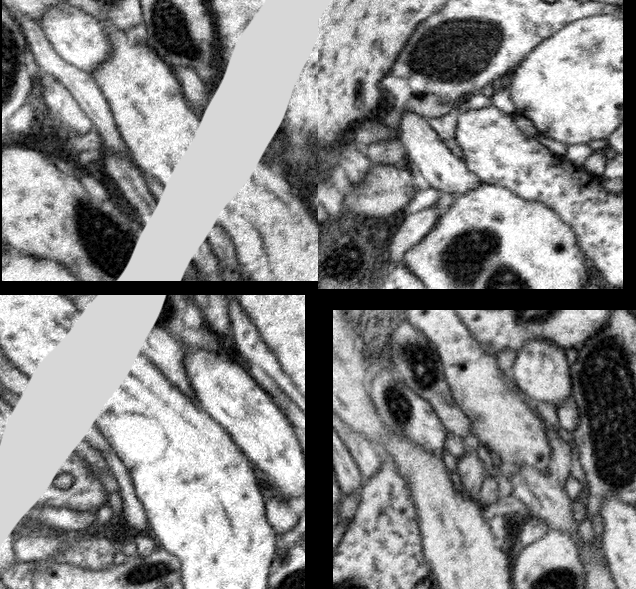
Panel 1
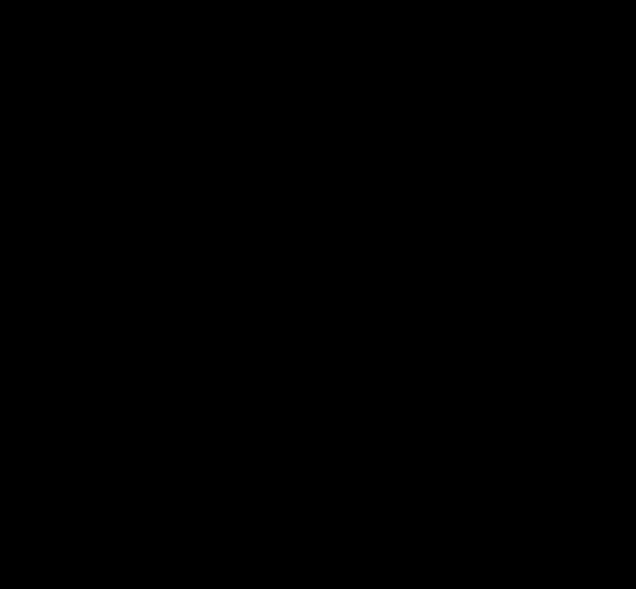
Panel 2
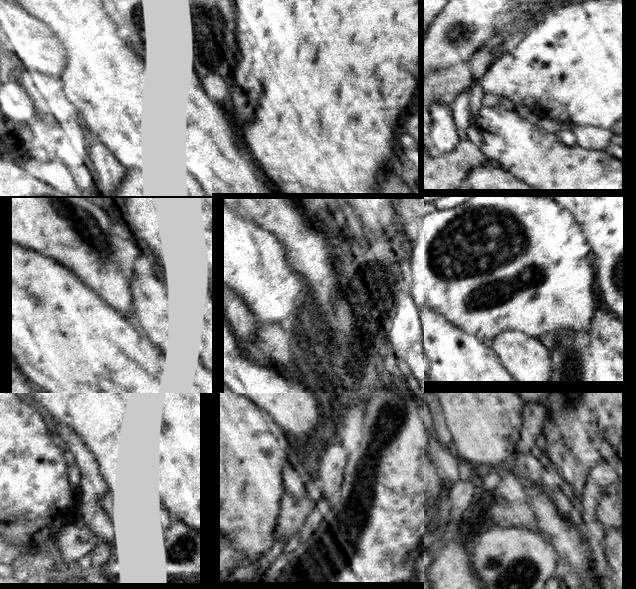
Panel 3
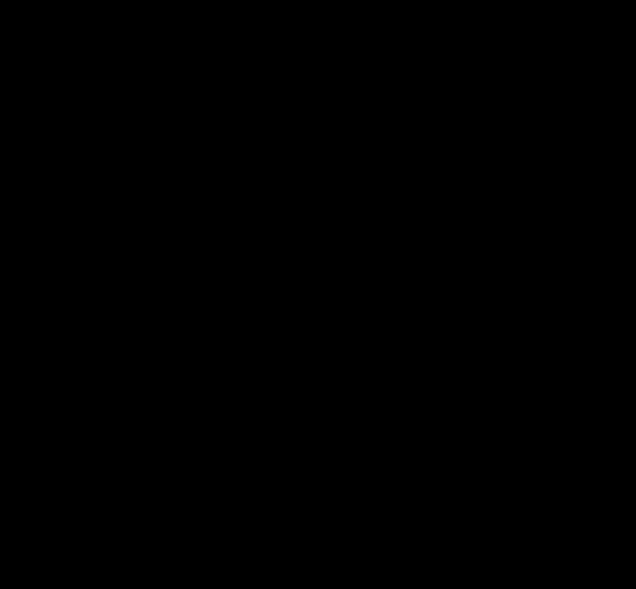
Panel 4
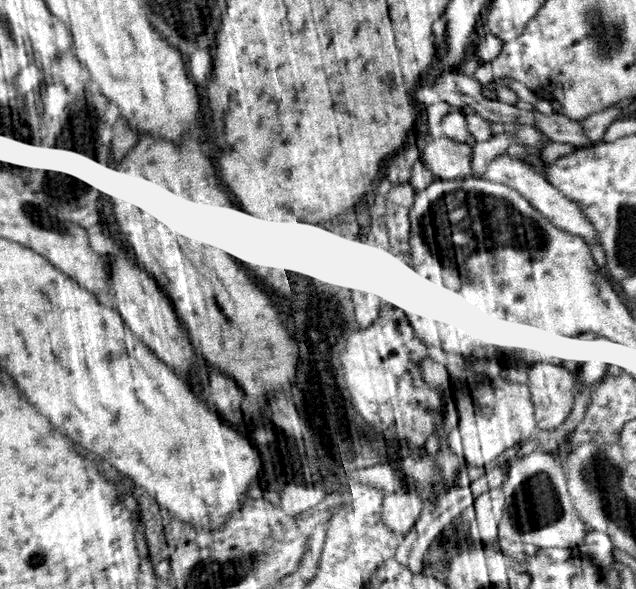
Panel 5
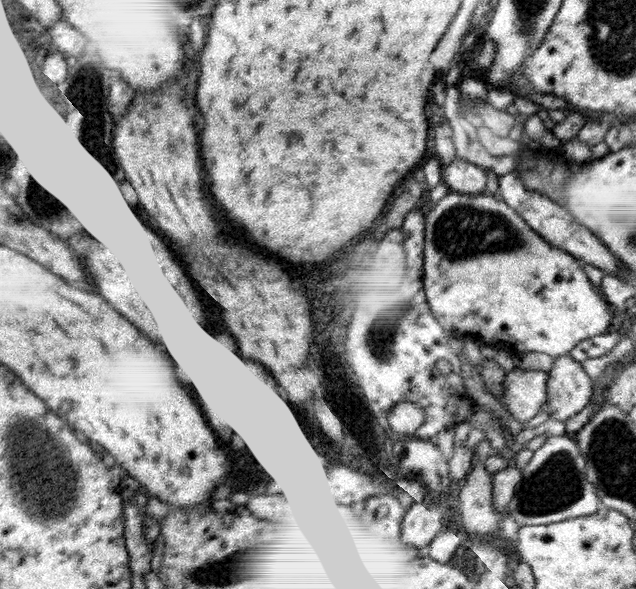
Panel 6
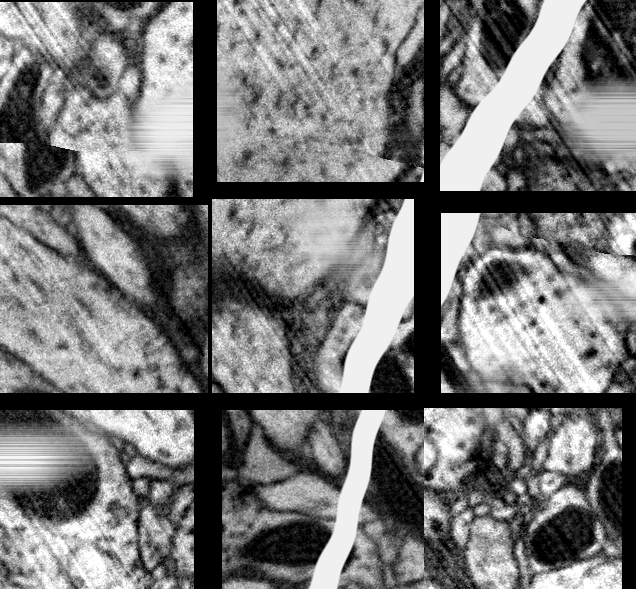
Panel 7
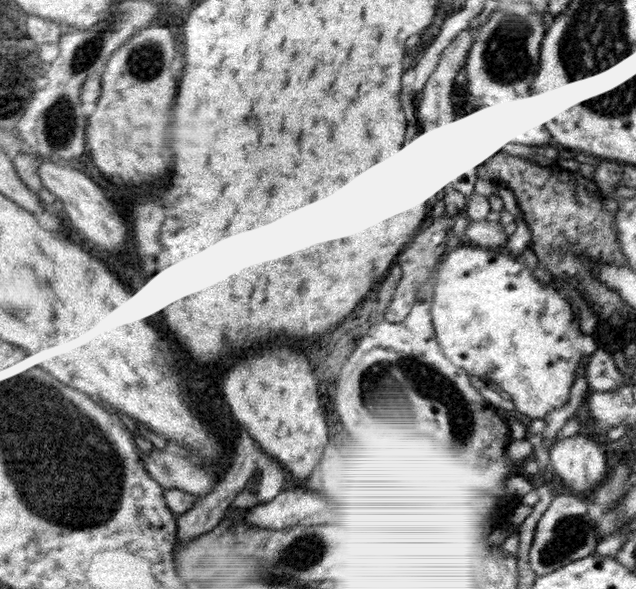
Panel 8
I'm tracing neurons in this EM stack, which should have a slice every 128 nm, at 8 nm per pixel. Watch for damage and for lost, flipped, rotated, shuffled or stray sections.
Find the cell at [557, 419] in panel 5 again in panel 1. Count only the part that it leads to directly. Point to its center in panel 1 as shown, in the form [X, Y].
[542, 372]

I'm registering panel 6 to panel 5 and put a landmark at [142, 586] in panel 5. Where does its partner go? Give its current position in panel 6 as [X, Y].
[124, 585]

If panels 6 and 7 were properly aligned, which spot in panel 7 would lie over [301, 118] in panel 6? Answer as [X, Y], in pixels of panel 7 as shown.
[273, 117]

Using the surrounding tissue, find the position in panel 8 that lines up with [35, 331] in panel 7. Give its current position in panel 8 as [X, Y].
[28, 320]

